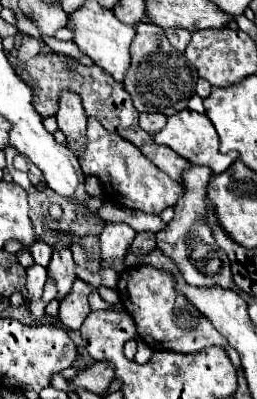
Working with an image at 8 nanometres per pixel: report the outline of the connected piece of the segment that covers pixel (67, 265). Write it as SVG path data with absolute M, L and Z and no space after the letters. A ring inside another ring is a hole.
M55 244L53 246L53 258L47 266L49 270L49 276L53 278L55 282L55 288L57 288L57 298L55 300L63 300L63 296L67 296L67 292L71 292L71 286L75 282L75 262L73 262L73 256L71 256L71 250L61 246L61 244Z

